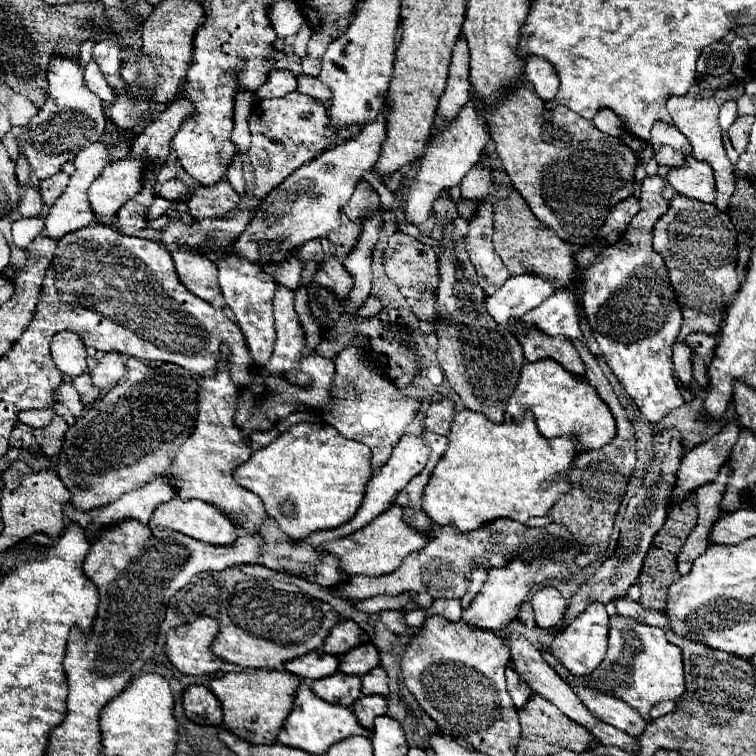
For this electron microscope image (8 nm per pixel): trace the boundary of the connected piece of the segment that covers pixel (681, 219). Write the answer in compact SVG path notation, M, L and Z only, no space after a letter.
M675 194L669 202L669 210L655 224L653 248L663 256L671 286L677 296L677 304L683 314L683 324L677 340L673 342L673 368L677 378L689 386L693 380L693 348L685 342L689 334L701 332L715 336L721 328L723 316L729 304L735 300L739 290L737 282L737 242L735 228L725 212L715 204L705 204L699 200L687 200L687 196Z

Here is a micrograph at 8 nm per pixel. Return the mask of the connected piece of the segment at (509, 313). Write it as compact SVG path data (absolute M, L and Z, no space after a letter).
M535 274L511 276L493 296L487 296L487 312L495 318L495 322L503 324L537 308L555 290L557 288L551 286L551 280L541 276L537 278Z

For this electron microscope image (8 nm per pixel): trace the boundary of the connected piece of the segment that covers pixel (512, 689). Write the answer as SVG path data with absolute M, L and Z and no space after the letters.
M513 664L507 666L505 676L507 676L507 690L513 698L513 704L517 708L523 708L529 702L529 696L533 696L533 690L529 688L529 684L525 684L525 680L521 680L521 674L515 672Z

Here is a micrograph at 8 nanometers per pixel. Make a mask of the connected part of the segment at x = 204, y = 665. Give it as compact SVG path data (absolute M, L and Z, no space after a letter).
M209 616L169 630L165 652L171 664L183 674L191 676L203 676L221 670L225 662L211 652L211 644L217 638L217 632L219 624Z

